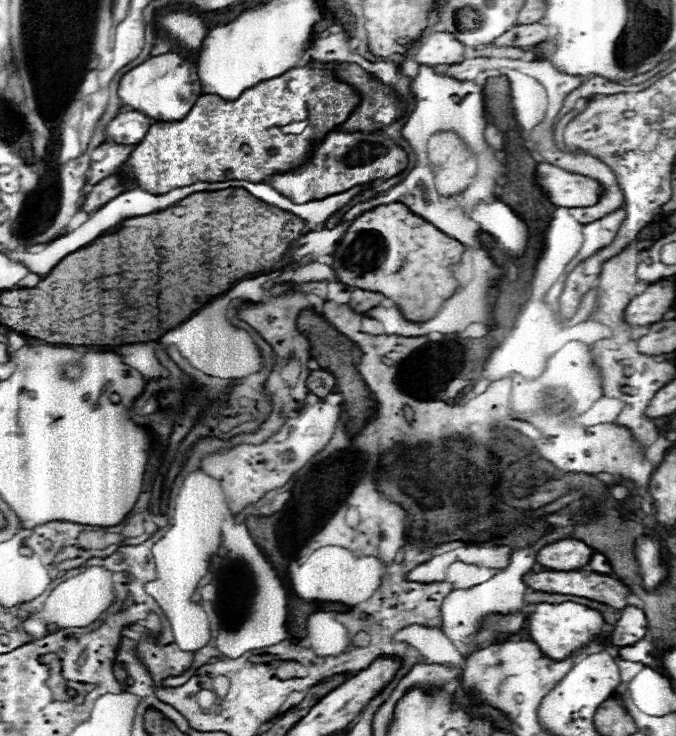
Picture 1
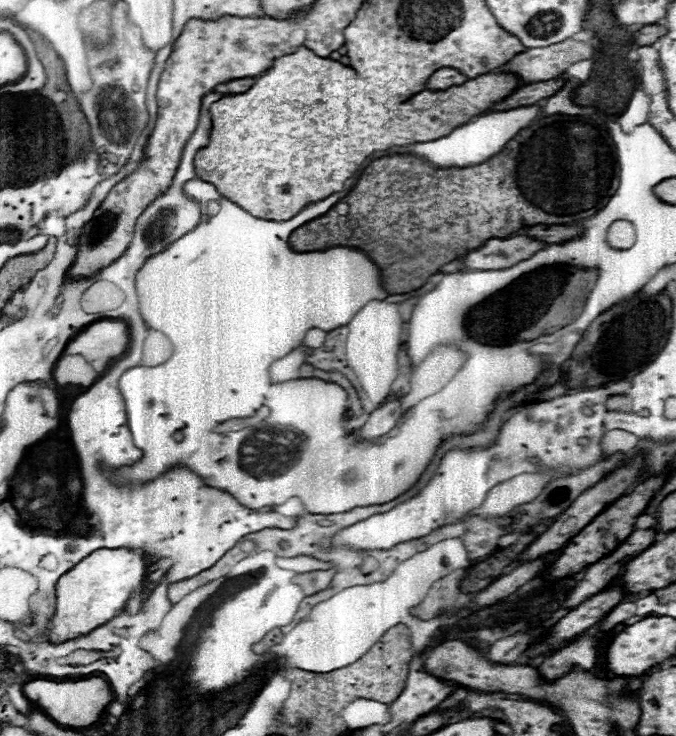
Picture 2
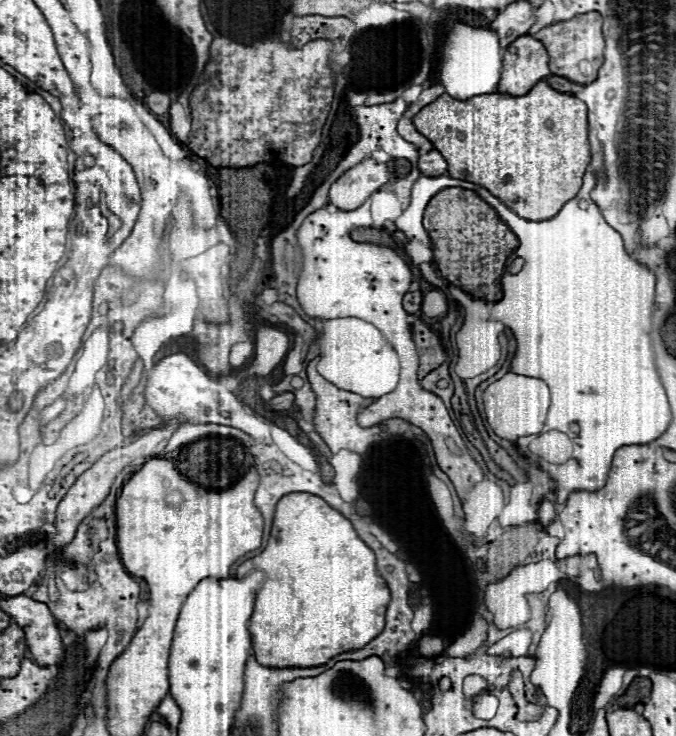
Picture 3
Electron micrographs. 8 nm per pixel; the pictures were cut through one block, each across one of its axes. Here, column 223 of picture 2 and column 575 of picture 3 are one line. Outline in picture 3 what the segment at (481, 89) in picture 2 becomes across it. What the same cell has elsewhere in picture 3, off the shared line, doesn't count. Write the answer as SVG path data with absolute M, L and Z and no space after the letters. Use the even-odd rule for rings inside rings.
M540 80L524 96L504 96L494 92L472 96L468 100L456 100L442 94L436 102L428 104L414 116L414 126L446 158L448 174L452 178L474 182L486 188L522 218L548 220L550 216L556 216L582 186L582 174L590 164L586 116L588 110L582 100L570 94L554 92L544 80Z

